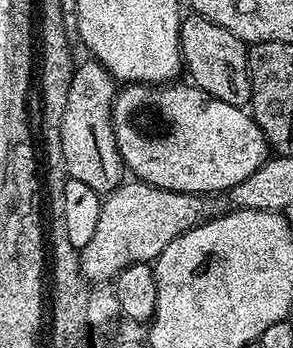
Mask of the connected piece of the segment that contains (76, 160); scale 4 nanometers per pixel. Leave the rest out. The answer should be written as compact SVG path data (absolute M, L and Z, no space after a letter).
M88 58L73 69L61 122L61 144L67 175L101 194L112 193L123 181L126 167L114 136L112 104L118 92L112 74L96 59Z

